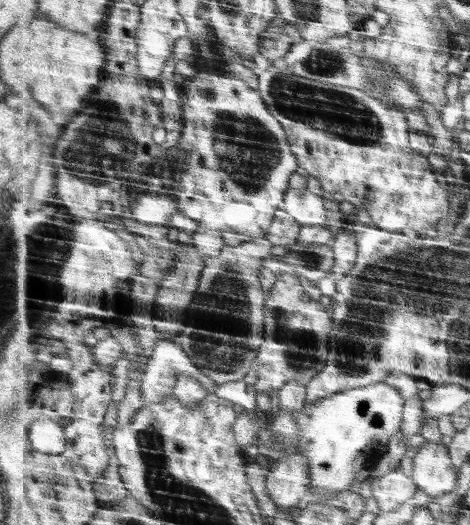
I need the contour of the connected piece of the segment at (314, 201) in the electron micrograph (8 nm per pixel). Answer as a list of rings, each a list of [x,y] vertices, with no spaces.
[[[307,188],[290,189],[282,206],[286,206],[286,210],[302,225],[331,225],[326,200]]]

